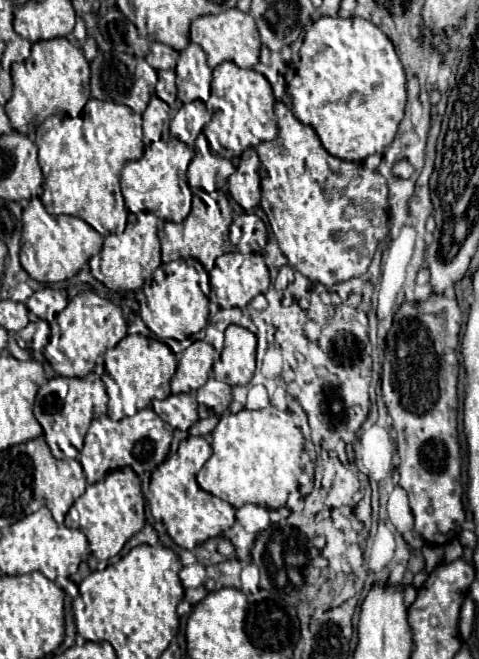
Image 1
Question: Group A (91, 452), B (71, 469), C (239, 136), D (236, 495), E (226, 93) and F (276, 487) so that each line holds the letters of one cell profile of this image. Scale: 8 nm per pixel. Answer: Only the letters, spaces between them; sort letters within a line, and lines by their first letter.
A
B
C E
D F

